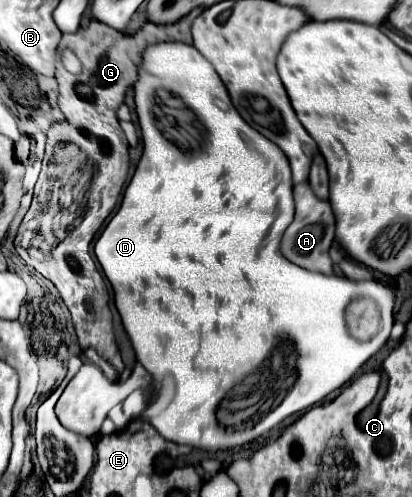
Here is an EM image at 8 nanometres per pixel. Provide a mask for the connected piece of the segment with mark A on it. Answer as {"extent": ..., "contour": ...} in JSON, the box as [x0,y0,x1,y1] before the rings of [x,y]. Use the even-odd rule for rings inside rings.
{"extent":[280,183,334,275],"contour":[[[300,183],[294,187],[294,201],[296,201],[296,215],[282,237],[282,245],[280,245],[282,255],[298,267],[332,275],[332,261],[328,249],[334,239],[334,215],[330,203],[318,199],[308,183]]]}

